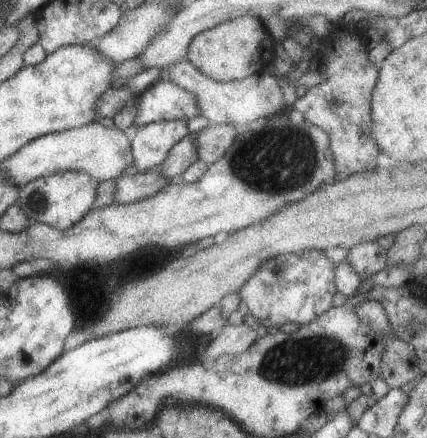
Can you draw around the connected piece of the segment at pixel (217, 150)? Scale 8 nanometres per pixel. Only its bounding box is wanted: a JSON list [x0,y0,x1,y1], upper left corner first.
[195,123,237,165]

